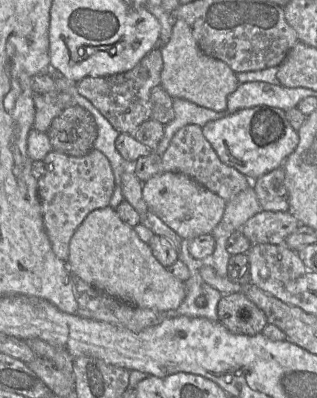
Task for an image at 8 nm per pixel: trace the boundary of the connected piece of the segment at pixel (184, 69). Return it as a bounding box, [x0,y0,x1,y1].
[160,19,239,111]

